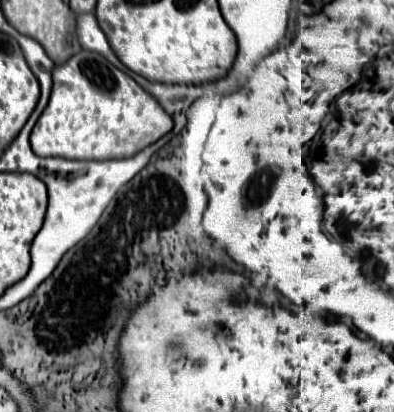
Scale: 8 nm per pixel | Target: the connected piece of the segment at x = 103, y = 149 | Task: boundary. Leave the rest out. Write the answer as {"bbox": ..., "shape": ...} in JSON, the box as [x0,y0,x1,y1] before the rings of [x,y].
{"bbox":[31,51,173,159],"shape":[[[79,51],[67,63],[53,69],[53,91],[49,105],[31,131],[31,147],[39,157],[65,157],[65,159],[119,159],[133,157],[147,145],[161,139],[173,129],[171,115],[149,95],[133,77],[119,71],[103,55],[93,51]]]}

